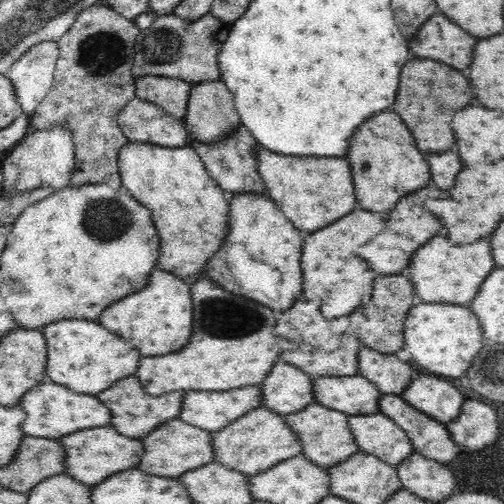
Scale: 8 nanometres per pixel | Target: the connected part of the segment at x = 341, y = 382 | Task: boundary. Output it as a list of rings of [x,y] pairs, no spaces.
[[[362,375],[354,376],[315,376],[312,381],[314,400],[326,408],[348,415],[369,415],[378,413],[377,404],[382,392]]]

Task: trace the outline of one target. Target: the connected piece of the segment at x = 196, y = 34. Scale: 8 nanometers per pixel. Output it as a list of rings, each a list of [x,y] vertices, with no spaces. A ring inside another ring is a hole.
[[[170,13],[158,17],[150,28],[140,31],[136,39],[135,61],[132,68],[135,80],[142,76],[164,76],[193,84],[220,80],[218,53],[225,43],[232,23],[222,22],[210,13],[196,20],[184,20]]]

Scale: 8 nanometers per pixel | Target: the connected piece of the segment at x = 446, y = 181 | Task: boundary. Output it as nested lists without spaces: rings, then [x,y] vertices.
[[[455,150],[442,153],[425,154],[431,172],[431,185],[441,190],[449,189],[455,181],[458,171],[465,165]]]

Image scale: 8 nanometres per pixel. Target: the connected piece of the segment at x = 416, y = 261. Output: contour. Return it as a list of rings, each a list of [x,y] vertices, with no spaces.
[[[441,233],[420,245],[420,248],[413,252],[408,266],[399,274],[413,284],[416,296],[424,303],[467,306],[475,297],[484,277],[488,276],[494,267],[496,266],[488,236],[467,245],[456,245]]]

